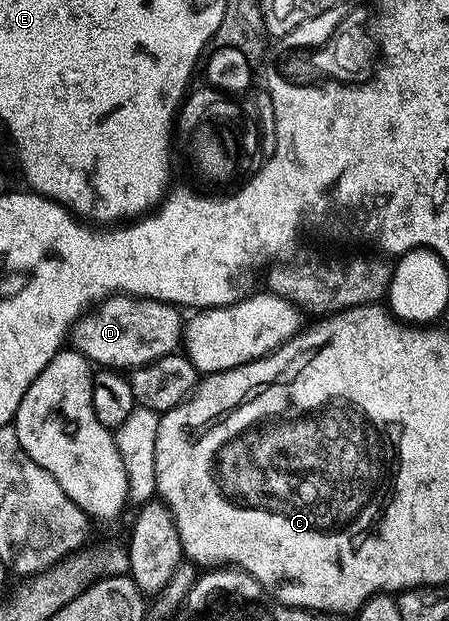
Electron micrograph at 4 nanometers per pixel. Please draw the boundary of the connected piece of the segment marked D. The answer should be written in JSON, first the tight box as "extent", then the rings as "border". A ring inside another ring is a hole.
{"extent":[69,293,185,368],"border":[[[122,293],[108,295],[72,327],[69,339],[74,350],[80,351],[100,368],[144,367],[180,350],[185,319],[179,315],[182,315],[180,308],[158,303],[155,299],[137,299]]]}

